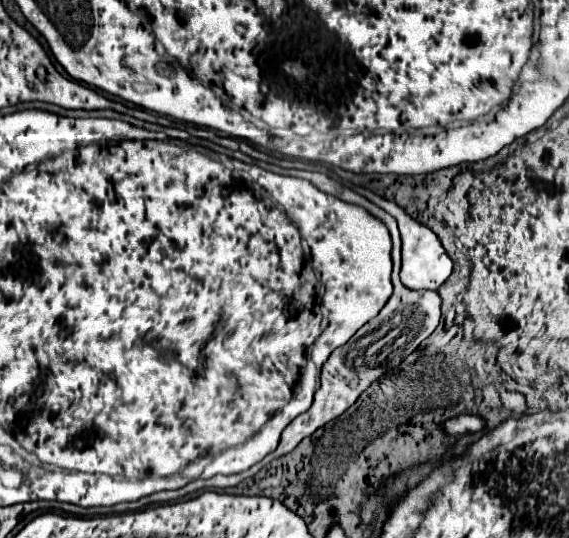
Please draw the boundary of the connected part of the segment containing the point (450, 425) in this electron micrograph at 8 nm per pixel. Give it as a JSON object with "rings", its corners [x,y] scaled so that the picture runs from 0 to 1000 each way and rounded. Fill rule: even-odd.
{"rings":[[[803,771],[796,779],[786,779],[775,797],[789,809],[817,809],[817,805],[835,805],[852,794],[849,779],[838,779],[831,771]]]}

